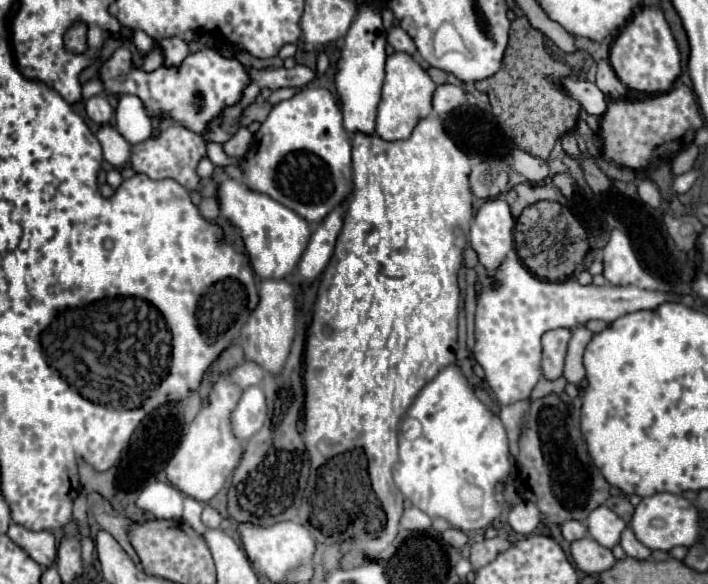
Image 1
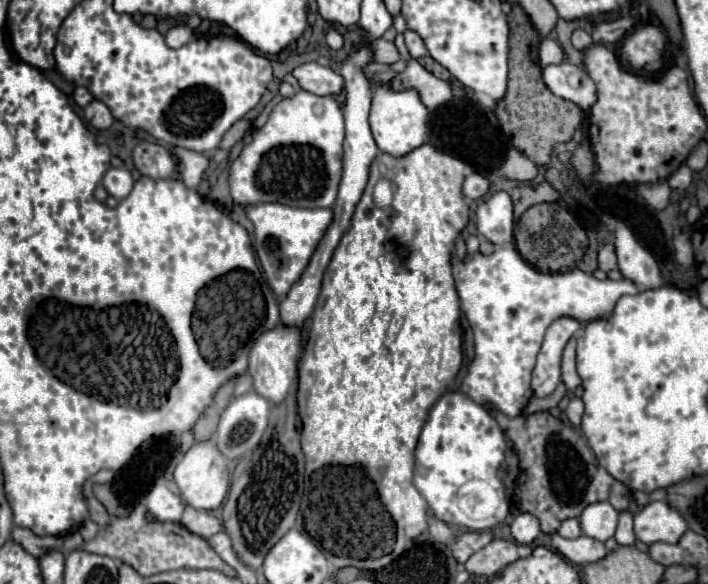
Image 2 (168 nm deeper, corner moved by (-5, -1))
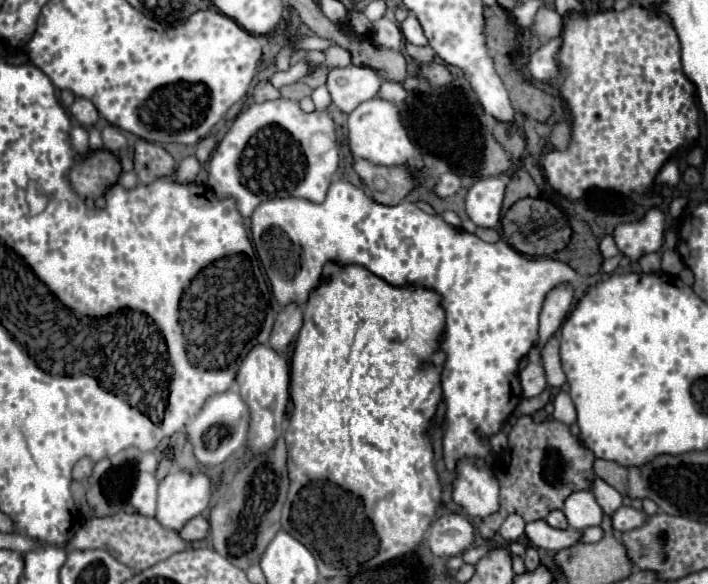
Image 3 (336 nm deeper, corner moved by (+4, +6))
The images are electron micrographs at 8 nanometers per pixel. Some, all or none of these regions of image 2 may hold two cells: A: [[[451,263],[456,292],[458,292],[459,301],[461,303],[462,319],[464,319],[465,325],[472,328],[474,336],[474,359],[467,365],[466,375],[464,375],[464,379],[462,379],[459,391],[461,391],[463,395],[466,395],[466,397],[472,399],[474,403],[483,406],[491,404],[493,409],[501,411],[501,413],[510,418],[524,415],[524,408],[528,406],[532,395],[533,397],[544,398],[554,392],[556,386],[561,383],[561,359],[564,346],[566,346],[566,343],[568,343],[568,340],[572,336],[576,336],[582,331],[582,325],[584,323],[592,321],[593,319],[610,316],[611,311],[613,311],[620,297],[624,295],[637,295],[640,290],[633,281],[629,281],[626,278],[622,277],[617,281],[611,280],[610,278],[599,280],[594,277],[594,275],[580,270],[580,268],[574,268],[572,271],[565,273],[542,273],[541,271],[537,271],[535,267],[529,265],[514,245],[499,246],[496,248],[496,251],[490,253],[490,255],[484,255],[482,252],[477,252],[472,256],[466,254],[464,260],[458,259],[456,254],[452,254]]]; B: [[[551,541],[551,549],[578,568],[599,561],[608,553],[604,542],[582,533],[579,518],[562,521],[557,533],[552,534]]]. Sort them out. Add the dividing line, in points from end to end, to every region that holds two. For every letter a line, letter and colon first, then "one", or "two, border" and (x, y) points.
A: two, border (582, 324), (574, 316), (565, 315), (559, 316), (547, 327), (531, 371), (532, 394)
B: two, border (557, 531), (566, 538), (576, 538), (583, 534)

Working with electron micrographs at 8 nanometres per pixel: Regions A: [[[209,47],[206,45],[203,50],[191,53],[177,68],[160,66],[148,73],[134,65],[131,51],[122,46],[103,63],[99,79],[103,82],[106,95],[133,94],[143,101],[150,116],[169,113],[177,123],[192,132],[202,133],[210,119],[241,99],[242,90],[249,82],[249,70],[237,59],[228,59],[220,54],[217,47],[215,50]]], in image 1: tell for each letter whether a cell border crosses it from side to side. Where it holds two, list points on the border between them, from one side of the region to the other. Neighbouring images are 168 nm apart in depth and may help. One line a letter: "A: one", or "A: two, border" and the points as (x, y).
A: one

